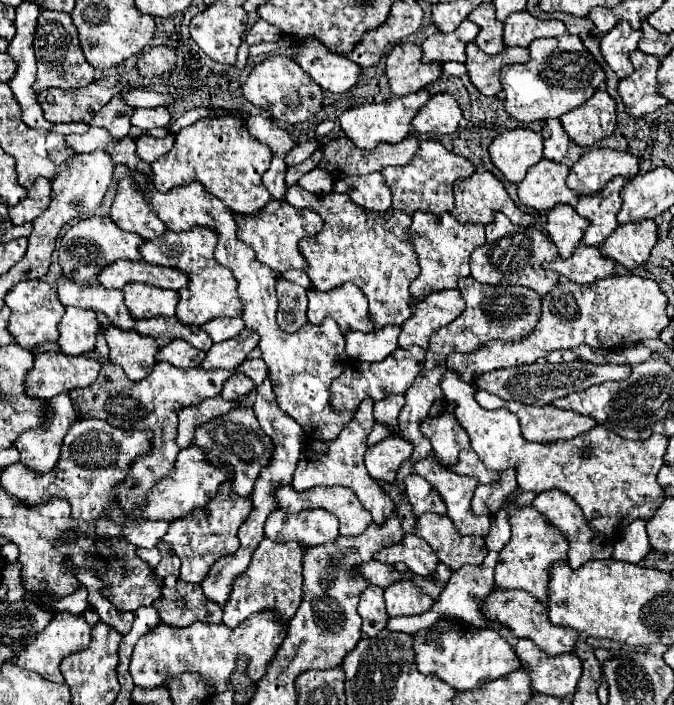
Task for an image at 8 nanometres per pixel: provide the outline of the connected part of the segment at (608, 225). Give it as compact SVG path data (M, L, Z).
M617 176L599 194L579 198L579 204L575 206L575 210L579 216L589 220L589 228L583 234L585 246L601 246L605 238L619 226L615 216L621 208L623 184L625 184L623 176Z

